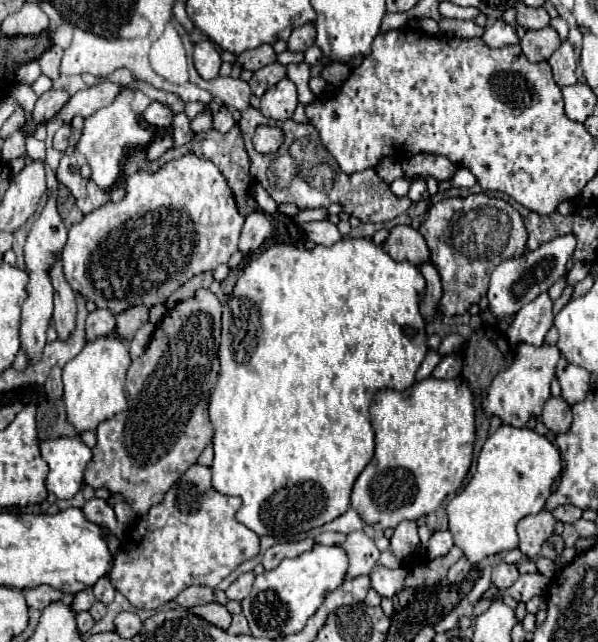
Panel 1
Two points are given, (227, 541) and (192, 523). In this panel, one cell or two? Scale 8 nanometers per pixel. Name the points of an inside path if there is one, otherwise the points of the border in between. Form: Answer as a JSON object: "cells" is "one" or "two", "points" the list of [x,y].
{"cells":"one","points":[[225,541]]}

